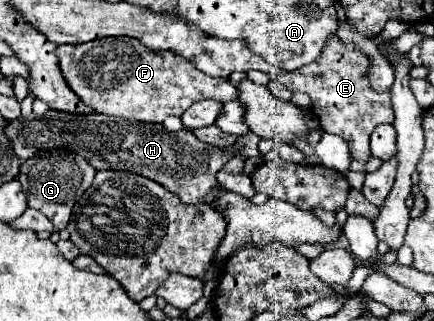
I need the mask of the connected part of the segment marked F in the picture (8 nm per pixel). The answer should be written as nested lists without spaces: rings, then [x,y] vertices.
[[[103,37],[81,45],[59,45],[57,47],[59,67],[69,83],[71,91],[95,113],[105,113],[113,117],[127,117],[145,123],[163,123],[169,115],[183,115],[195,101],[219,99],[233,101],[237,99],[237,87],[229,79],[215,79],[193,67],[189,59],[181,59],[173,51],[153,51],[133,37]]]

